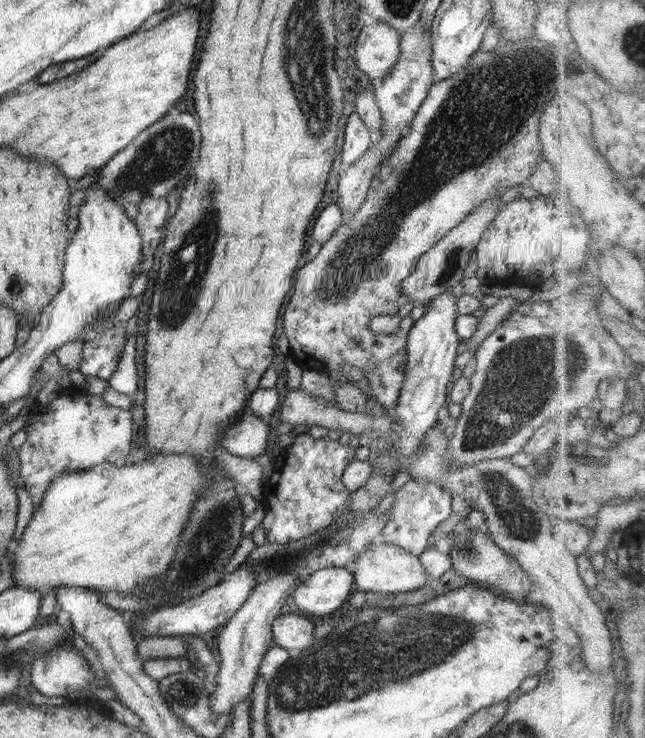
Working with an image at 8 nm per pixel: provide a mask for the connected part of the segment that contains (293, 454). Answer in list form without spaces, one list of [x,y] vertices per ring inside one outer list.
[[[308,433],[298,434],[289,448],[279,452],[277,462],[273,464],[273,473],[262,484],[262,499],[267,502],[267,513],[261,526],[264,528],[266,540],[270,543],[286,544],[289,540],[298,540],[322,530],[342,517],[346,511],[351,492],[342,482],[345,468],[355,459],[355,451],[350,445],[342,445],[338,440],[327,437],[314,438]]]

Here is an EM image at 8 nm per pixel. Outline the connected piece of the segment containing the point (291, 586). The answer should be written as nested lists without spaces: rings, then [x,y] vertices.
[[[287,570],[266,582],[256,583],[246,602],[224,625],[218,636],[219,669],[215,678],[215,691],[211,694],[210,709],[216,715],[230,715],[230,711],[252,692],[266,651],[274,644],[273,622],[281,614],[280,608],[289,594],[300,584],[293,570]]]

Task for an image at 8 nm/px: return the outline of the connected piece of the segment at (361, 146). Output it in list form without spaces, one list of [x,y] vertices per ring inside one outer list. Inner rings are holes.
[[[353,112],[346,123],[344,132],[344,144],[340,152],[342,164],[354,164],[358,158],[362,158],[364,153],[370,148],[374,141],[374,135],[366,126],[366,123],[359,117],[357,112]]]

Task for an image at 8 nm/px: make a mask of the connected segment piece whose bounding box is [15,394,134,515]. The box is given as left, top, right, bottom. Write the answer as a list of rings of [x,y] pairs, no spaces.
[[[62,394],[48,403],[34,403],[27,425],[23,428],[27,439],[15,450],[20,464],[19,475],[24,484],[23,494],[34,503],[33,515],[38,512],[55,476],[104,463],[128,464],[134,436],[132,424],[134,418],[129,410],[108,405],[103,397],[93,394]]]

